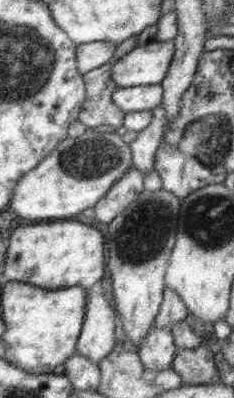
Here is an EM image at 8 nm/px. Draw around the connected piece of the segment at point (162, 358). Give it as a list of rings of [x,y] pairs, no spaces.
[[[155,325],[149,328],[146,337],[138,345],[138,354],[143,365],[156,372],[172,365],[177,350],[172,331]]]

